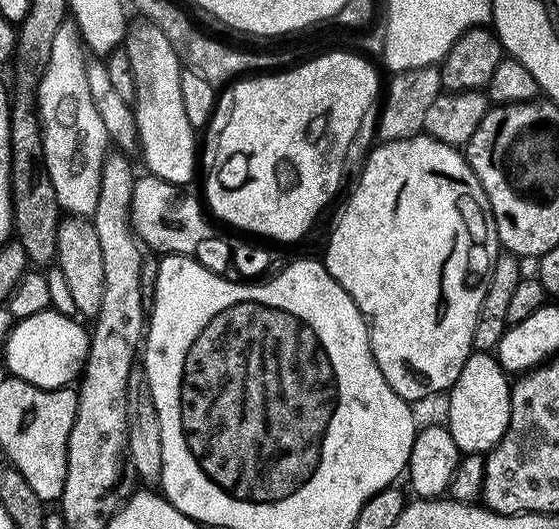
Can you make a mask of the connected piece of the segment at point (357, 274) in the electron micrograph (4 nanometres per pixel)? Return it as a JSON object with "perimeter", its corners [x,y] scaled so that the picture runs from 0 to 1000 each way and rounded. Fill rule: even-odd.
{"perimeter":[[[760,251],[742,255],[741,261],[717,261],[707,268],[683,268],[671,274],[657,289],[651,312],[646,316],[648,338],[640,353],[626,367],[590,452],[583,457],[583,488],[580,501],[583,512],[630,560],[630,567],[644,582],[644,590],[655,599],[664,622],[662,656],[665,673],[701,741],[708,741],[726,760],[746,764],[753,752],[769,752],[775,745],[796,747],[803,741],[823,711],[823,696],[830,696],[830,681],[848,662],[848,629],[852,628],[852,605],[859,590],[859,575],[866,575],[869,546],[877,535],[877,516],[884,505],[884,490],[894,478],[891,435],[884,429],[884,405],[877,397],[873,361],[862,350],[860,335],[835,306],[832,289],[825,282],[794,272],[787,265],[764,257]]]}

